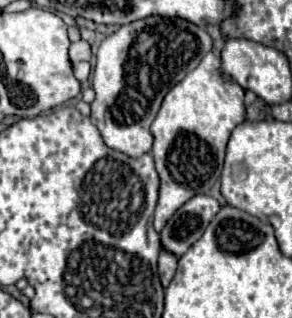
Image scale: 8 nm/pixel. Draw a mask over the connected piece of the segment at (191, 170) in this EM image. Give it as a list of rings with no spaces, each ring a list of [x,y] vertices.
[[[213,52],[167,92],[159,114],[151,124],[151,134],[155,138],[151,152],[161,178],[153,220],[157,232],[163,230],[177,208],[197,194],[207,194],[215,180],[219,180],[231,130],[241,124],[241,120],[245,120],[243,88],[223,72],[221,60]]]

